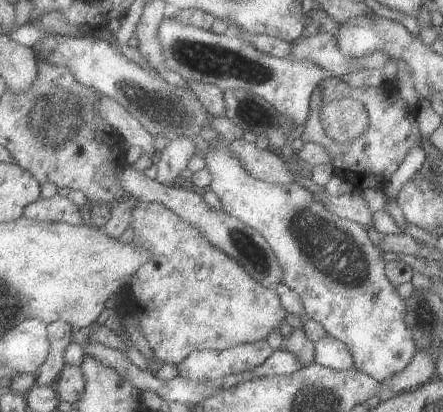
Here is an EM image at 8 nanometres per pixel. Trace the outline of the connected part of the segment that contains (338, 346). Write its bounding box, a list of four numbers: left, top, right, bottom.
[315,335,353,371]

